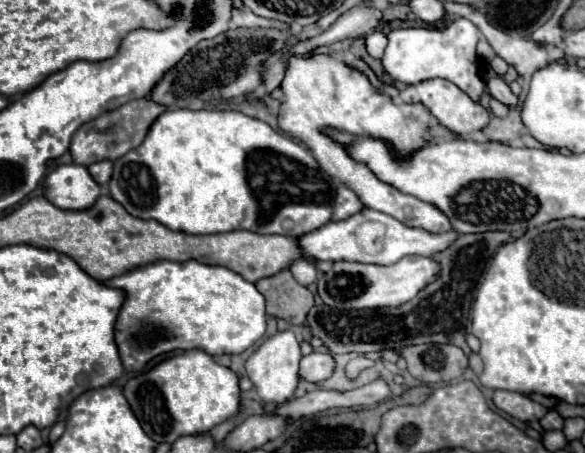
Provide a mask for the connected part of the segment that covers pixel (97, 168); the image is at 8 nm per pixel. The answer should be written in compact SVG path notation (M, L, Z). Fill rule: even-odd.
M102 161L102 163L94 163L94 165L90 165L88 171L90 171L90 175L94 177L96 183L106 185L106 183L110 181L110 177L112 177L112 167L114 167L112 161Z

